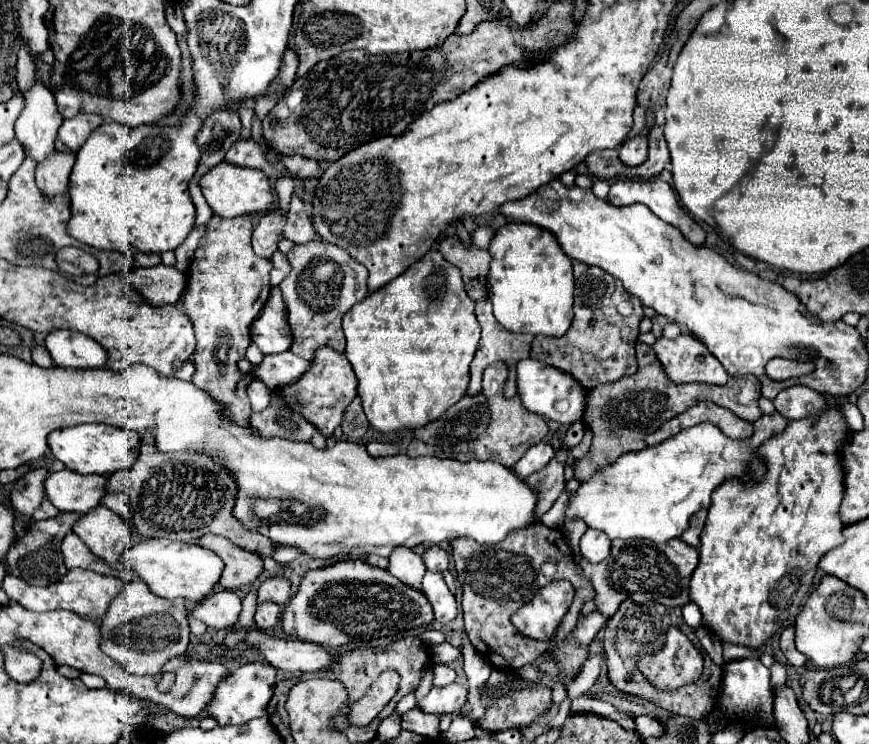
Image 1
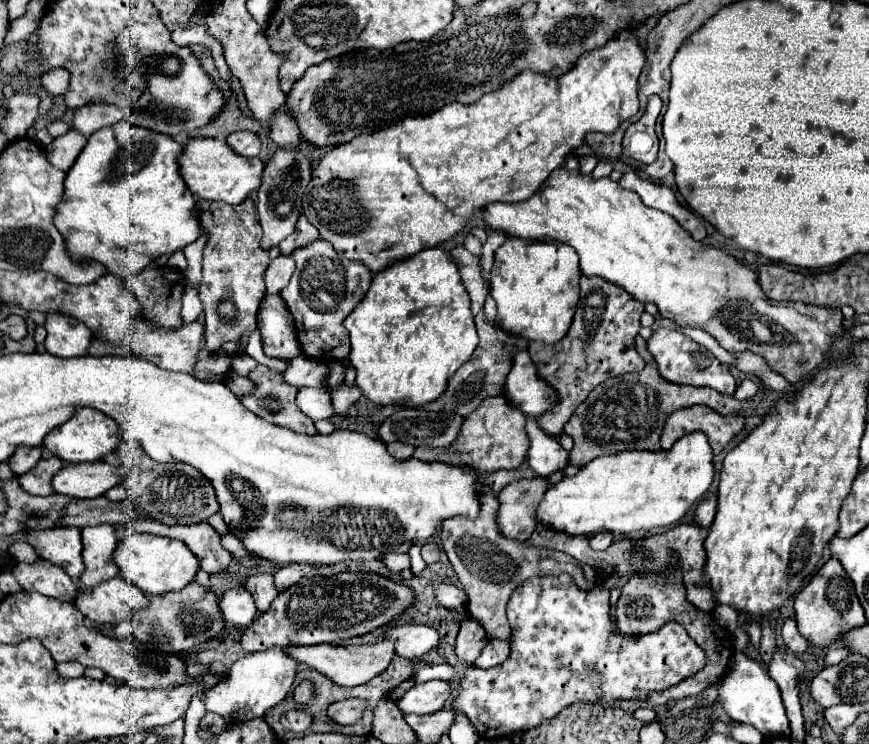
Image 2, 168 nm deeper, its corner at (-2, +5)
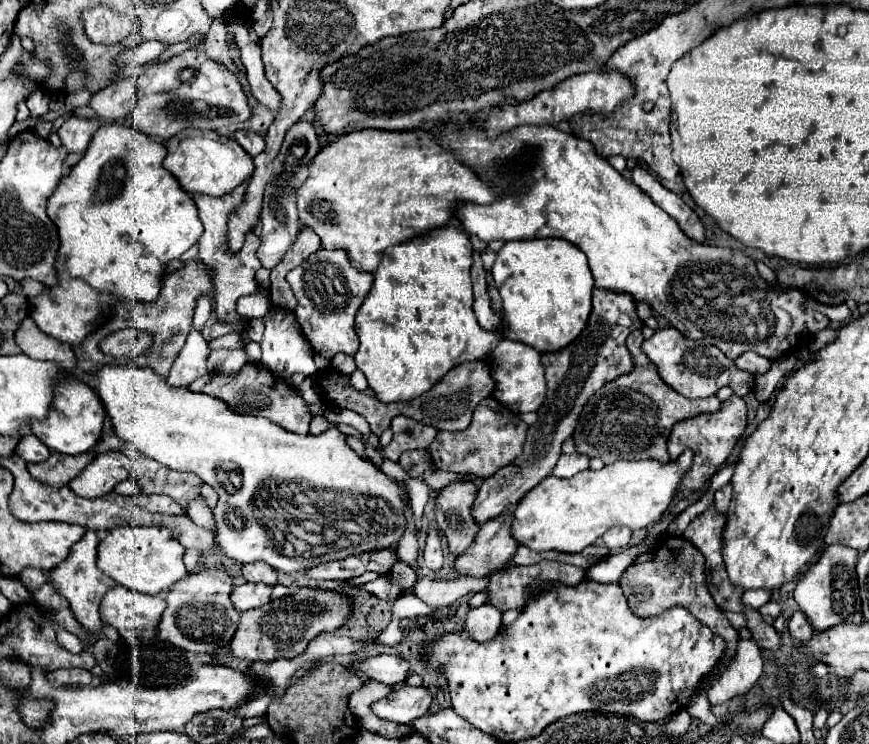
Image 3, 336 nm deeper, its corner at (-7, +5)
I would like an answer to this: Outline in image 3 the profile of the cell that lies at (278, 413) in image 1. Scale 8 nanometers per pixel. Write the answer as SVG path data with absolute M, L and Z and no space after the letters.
M247 363L243 371L235 375L235 379L227 379L227 375L213 375L213 379L201 389L201 393L221 399L223 403L227 403L227 407L239 411L239 415L259 415L291 433L309 433L311 413L307 411L303 397L293 389L291 383L275 377L263 365Z

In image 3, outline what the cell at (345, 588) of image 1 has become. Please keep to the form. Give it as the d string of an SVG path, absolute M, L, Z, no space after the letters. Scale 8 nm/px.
M299 589L291 597L273 599L263 607L241 613L239 627L229 643L231 655L245 659L249 663L261 661L271 663L275 659L293 659L301 655L309 641L319 633L333 633L345 625L351 615L351 605L347 597L335 591L319 591L319 589Z

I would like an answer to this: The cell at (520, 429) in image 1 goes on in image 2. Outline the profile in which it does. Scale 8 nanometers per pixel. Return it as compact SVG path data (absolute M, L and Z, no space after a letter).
M502 395L486 397L464 421L458 439L450 447L416 447L414 457L424 461L444 461L452 465L470 465L478 473L492 473L498 469L518 469L530 447L526 433L526 415L516 407L510 407Z

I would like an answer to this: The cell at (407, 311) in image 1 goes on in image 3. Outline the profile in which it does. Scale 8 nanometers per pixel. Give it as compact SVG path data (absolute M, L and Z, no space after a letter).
M457 225L425 231L423 235L417 235L401 245L393 245L383 253L383 259L375 271L373 289L359 307L355 319L355 329L361 339L355 363L357 369L365 373L367 383L379 401L411 401L429 391L451 367L471 359L487 359L503 339L499 333L489 335L483 331L473 315L473 291L469 277L471 253L471 241Z

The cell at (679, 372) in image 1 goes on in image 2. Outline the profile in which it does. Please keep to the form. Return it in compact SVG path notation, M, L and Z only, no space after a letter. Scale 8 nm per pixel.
M658 329L648 339L648 351L654 355L660 375L670 383L680 385L696 385L696 387L712 387L720 393L732 395L736 391L736 381L728 369L728 365L722 365L706 347L694 343L692 339L684 337L676 329Z

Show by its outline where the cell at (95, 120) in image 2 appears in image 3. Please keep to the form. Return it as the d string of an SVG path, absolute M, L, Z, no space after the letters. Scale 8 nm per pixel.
M127 77L95 93L91 97L89 107L93 107L99 117L115 121L127 117L133 111L135 103L137 103L137 79Z

